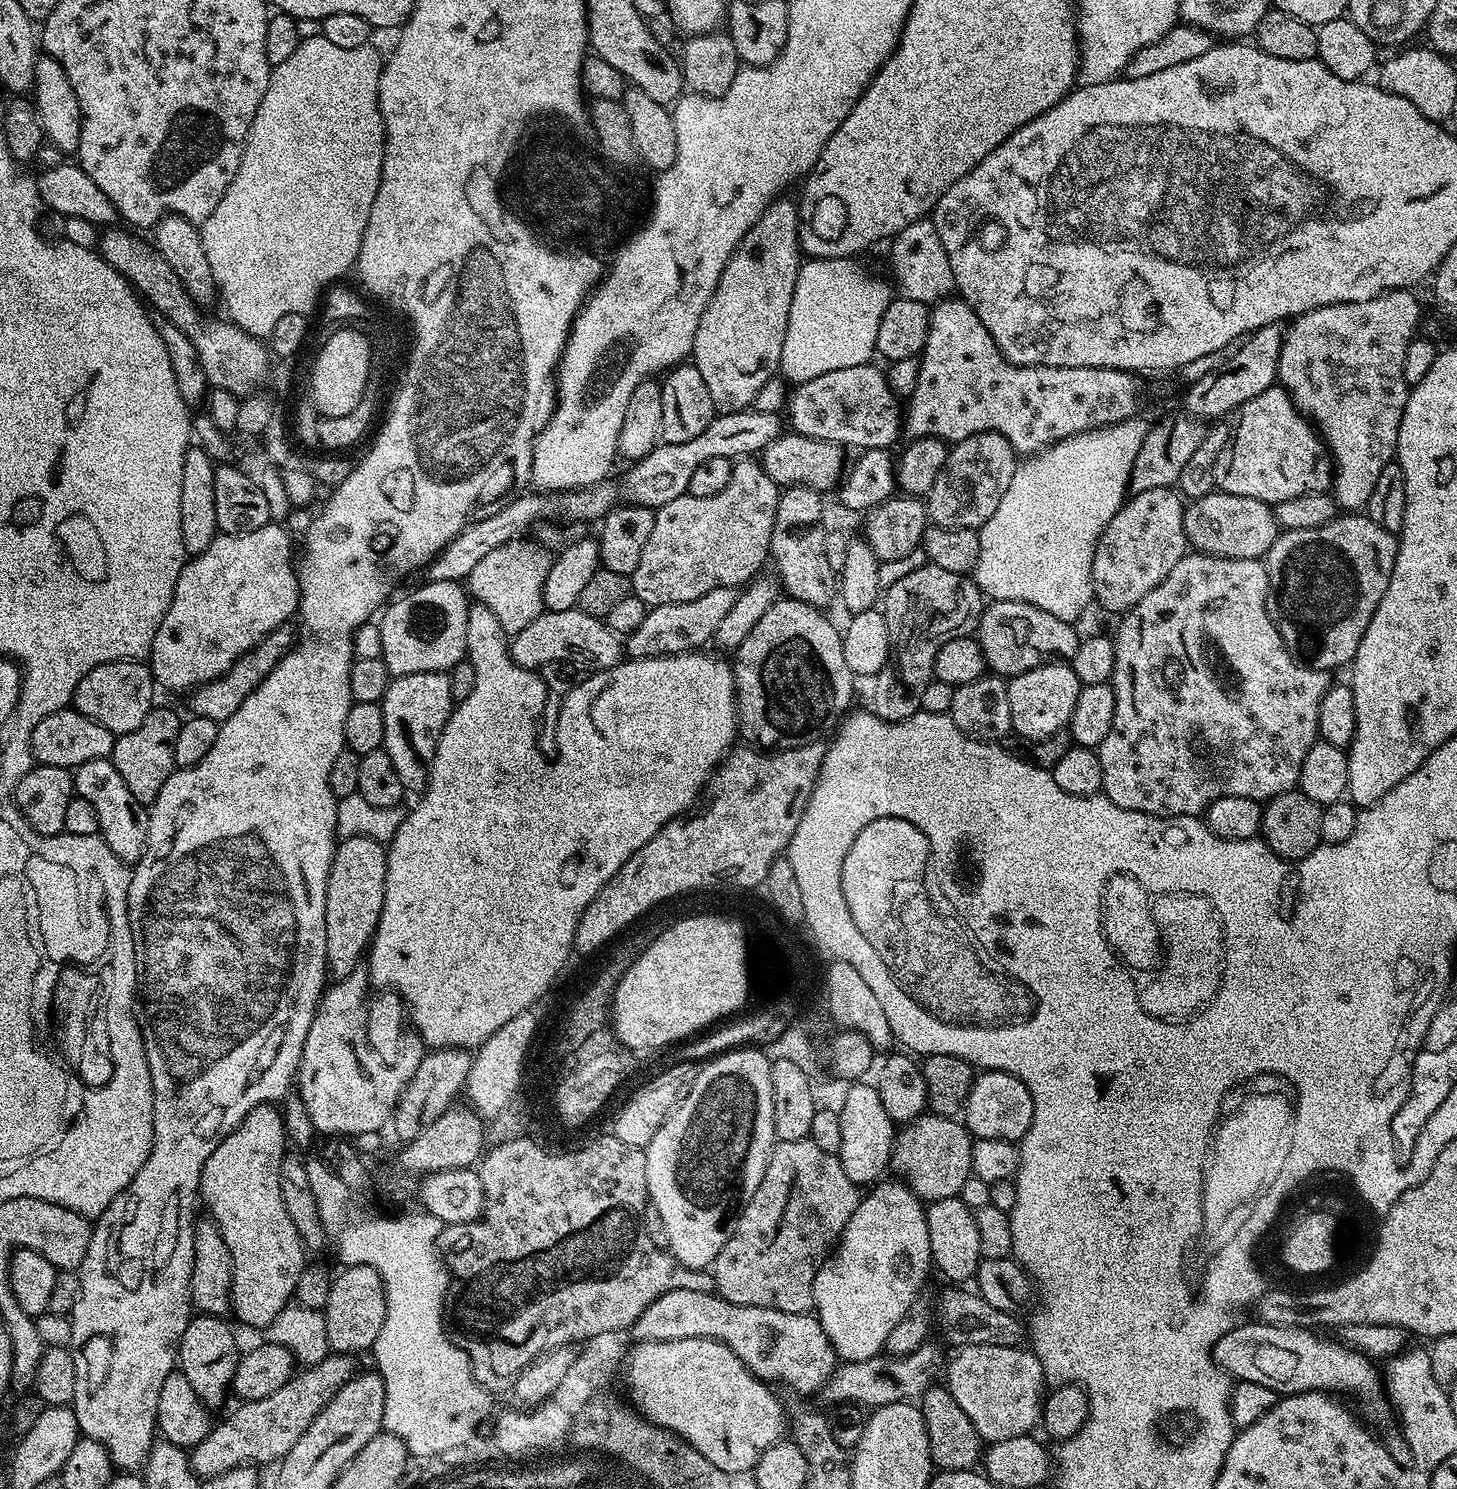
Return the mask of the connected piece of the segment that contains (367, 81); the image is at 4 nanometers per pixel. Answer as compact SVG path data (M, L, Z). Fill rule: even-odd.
M323 34L301 39L298 50L286 58L286 62L272 68L272 77L266 86L266 94L262 94L262 102L254 114L254 122L248 131L248 141L244 143L244 153L238 166L238 174L234 182L222 194L222 202L214 206L214 214L206 218L200 228L202 246L206 250L206 259L210 262L210 270L214 274L214 282L218 289L219 299L224 300L227 319L236 323L246 334L266 338L274 330L278 318L285 314L311 313L311 308L325 295L326 289L356 263L356 256L362 246L362 238L366 230L366 222L370 218L370 206L374 206L374 198L378 194L378 186L382 178L382 162L384 161L384 123L378 106L378 86L380 71L384 69L382 52L372 48L371 43L354 46L354 50L346 50L346 46L338 46L330 42Z

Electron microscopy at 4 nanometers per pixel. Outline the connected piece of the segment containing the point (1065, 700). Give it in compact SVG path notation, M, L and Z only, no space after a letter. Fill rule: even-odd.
M1071 663L1040 664L1007 681L1010 694L1010 722L1012 732L1027 742L1050 738L1050 734L1067 729L1078 703L1082 687L1078 674L1074 674Z

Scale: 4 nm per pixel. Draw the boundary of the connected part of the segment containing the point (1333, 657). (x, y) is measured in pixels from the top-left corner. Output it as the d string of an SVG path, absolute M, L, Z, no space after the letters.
M1340 514L1335 520L1326 522L1326 526L1314 526L1314 530L1284 530L1280 537L1270 546L1266 557L1266 567L1268 569L1268 613L1272 615L1272 621L1276 623L1276 628L1280 632L1280 637L1284 639L1285 645L1301 661L1307 662L1311 667L1321 670L1333 670L1351 665L1352 659L1356 657L1358 642L1362 642L1362 634L1366 634L1366 626L1370 626L1370 618L1374 610L1378 610L1378 602L1382 602L1382 594L1386 594L1386 586L1390 586L1390 574L1394 570L1394 558L1398 540L1393 533L1387 532L1378 522L1374 522L1367 514Z

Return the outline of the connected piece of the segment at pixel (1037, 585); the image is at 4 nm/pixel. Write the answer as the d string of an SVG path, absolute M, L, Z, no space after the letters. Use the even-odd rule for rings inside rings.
M1133 418L1112 424L1108 428L1095 428L1074 434L1051 444L1040 452L1029 455L1025 462L1017 463L1014 478L998 510L978 530L980 553L974 569L976 585L989 601L1009 600L1026 602L1069 622L1076 619L1093 603L1092 563L1098 538L1105 526L1114 518L1129 495L1128 479L1134 470L1134 458L1150 427L1149 421Z

